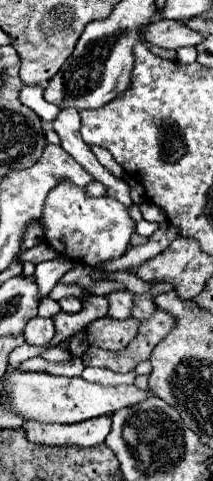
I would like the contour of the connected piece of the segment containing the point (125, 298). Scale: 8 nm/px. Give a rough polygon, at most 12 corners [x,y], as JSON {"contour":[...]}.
{"contour":[[128,290],[106,294],[108,318],[132,318],[134,294]]}

